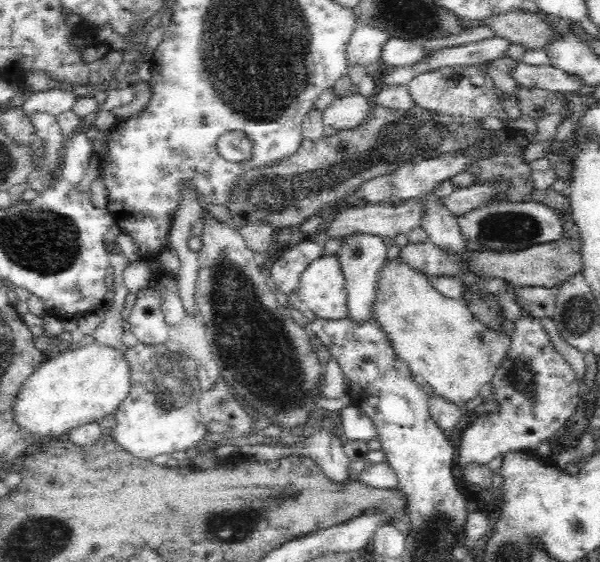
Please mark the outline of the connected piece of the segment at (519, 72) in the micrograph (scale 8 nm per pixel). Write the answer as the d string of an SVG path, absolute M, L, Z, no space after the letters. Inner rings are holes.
M520 61L511 73L521 87L540 88L563 94L579 92L584 85L584 81L579 77L549 64L530 65Z

